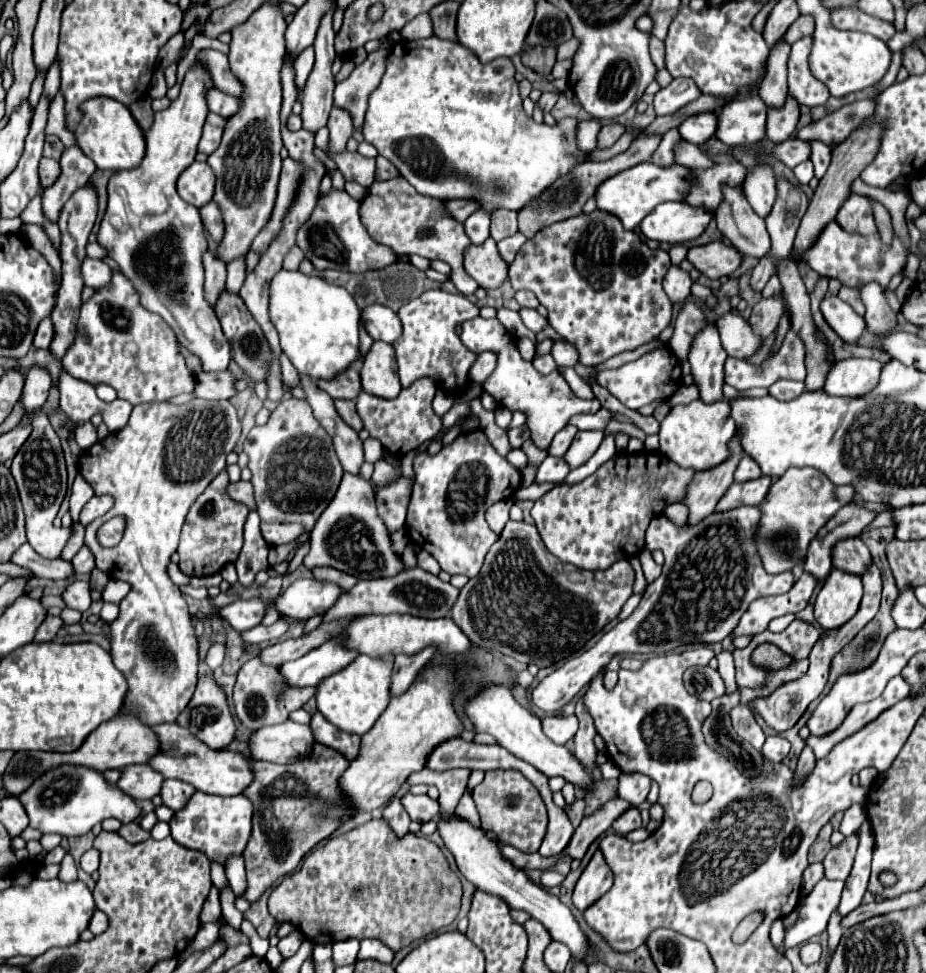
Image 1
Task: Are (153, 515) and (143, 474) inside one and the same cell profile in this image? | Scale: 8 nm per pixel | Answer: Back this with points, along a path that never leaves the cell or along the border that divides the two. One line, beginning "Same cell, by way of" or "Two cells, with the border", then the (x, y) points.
Same cell, by way of (152, 495)

